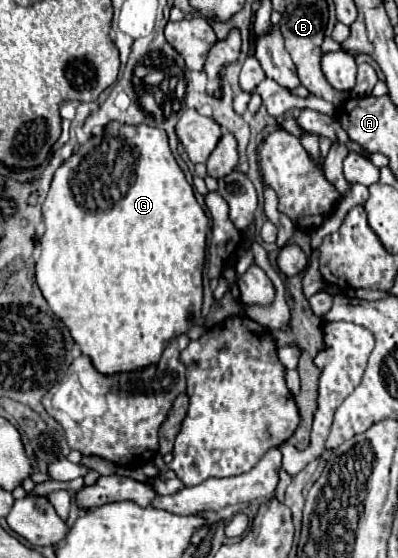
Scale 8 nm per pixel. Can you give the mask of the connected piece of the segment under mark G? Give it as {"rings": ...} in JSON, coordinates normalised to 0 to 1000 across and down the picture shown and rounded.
{"rings":[[[274,220],[254,246],[234,246],[219,256],[198,260],[198,267],[138,306],[123,349],[108,364],[108,392],[118,403],[113,421],[98,432],[98,464],[93,464],[93,511],[123,543],[128,557],[163,579],[183,611],[204,622],[204,633],[219,636],[234,658],[269,676],[294,668],[329,668],[359,658],[394,651],[415,629],[415,622],[445,608],[450,600],[470,597],[505,568],[505,543],[510,543],[510,475],[515,475],[515,439],[520,439],[520,414],[525,392],[510,371],[495,364],[485,335],[470,328],[455,299],[445,296],[430,267],[420,260],[420,246],[394,228],[369,224],[304,224]]]}

